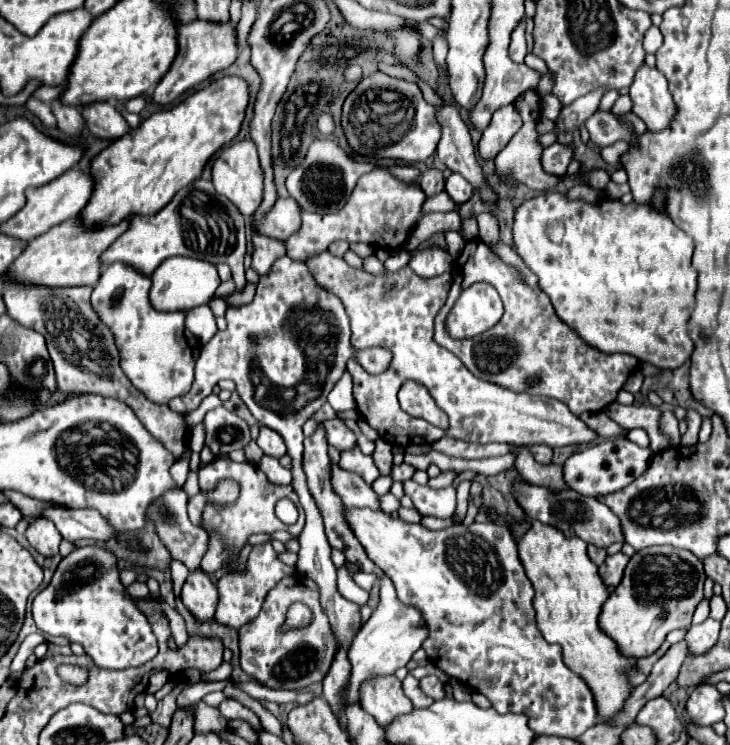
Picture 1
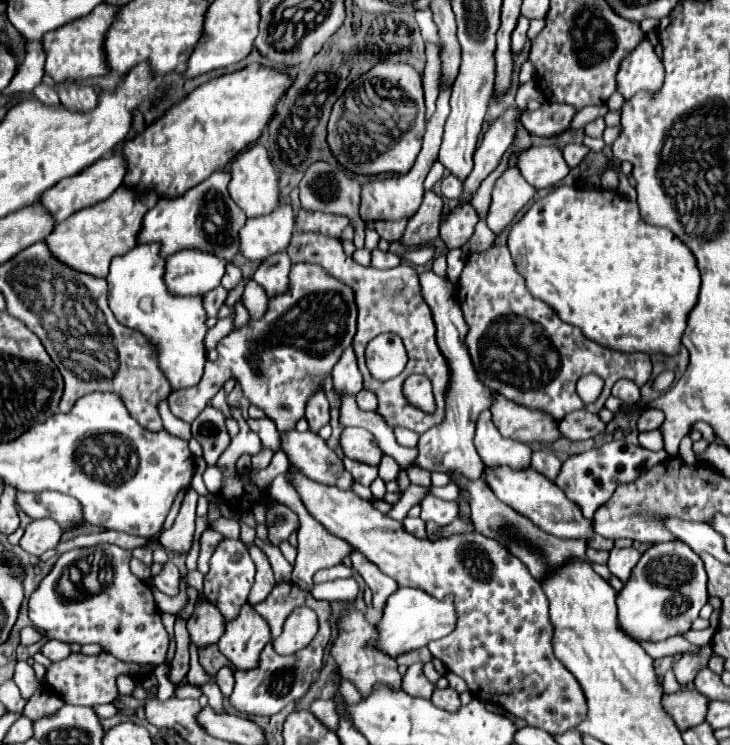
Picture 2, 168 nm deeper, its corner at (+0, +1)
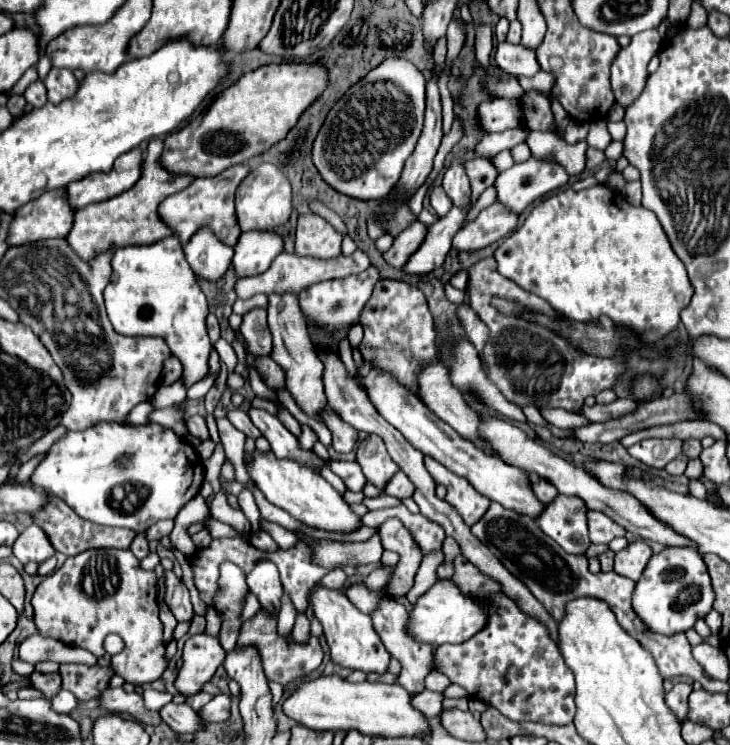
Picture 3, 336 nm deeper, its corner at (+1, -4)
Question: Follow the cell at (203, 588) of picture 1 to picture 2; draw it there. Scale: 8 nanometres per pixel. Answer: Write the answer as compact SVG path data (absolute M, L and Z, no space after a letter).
M200 595L194 603L194 613L186 621L186 627L192 643L198 647L212 645L224 633L224 617L216 611L216 607L212 607L212 603L208 603L206 595Z

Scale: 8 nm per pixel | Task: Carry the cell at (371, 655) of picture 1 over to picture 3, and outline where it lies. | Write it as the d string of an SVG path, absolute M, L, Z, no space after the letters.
M437 580L423 596L419 596L409 618L409 632L427 644L461 644L481 632L489 620L489 606L477 598L463 594L451 580Z

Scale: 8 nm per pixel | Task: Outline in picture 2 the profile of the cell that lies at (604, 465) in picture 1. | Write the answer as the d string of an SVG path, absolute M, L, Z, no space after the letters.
M614 439L610 443L594 447L590 451L568 457L562 463L562 469L556 477L556 485L566 493L568 499L572 499L574 503L580 505L584 517L592 519L594 511L614 493L614 489L620 483L632 483L632 479L640 477L640 473L652 469L656 463L662 463L664 459L668 459L666 451L648 451L640 445L632 445L622 439Z

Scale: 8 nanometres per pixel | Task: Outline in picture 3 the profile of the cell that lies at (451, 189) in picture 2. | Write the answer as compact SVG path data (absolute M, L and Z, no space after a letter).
M435 186L433 190L431 190L431 194L429 194L429 202L431 202L431 206L433 206L433 210L437 212L437 216L439 218L443 218L449 210L451 210L451 200L447 198L447 194L443 192L443 188L441 186Z

